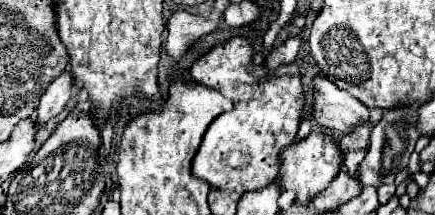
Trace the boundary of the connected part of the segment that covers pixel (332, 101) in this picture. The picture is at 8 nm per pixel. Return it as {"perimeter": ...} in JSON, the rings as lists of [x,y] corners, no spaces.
{"perimeter":[[[318,75],[312,79],[312,121],[322,133],[342,137],[352,133],[358,125],[370,123],[370,109],[358,99],[354,99],[348,91],[332,85],[326,77]]]}

